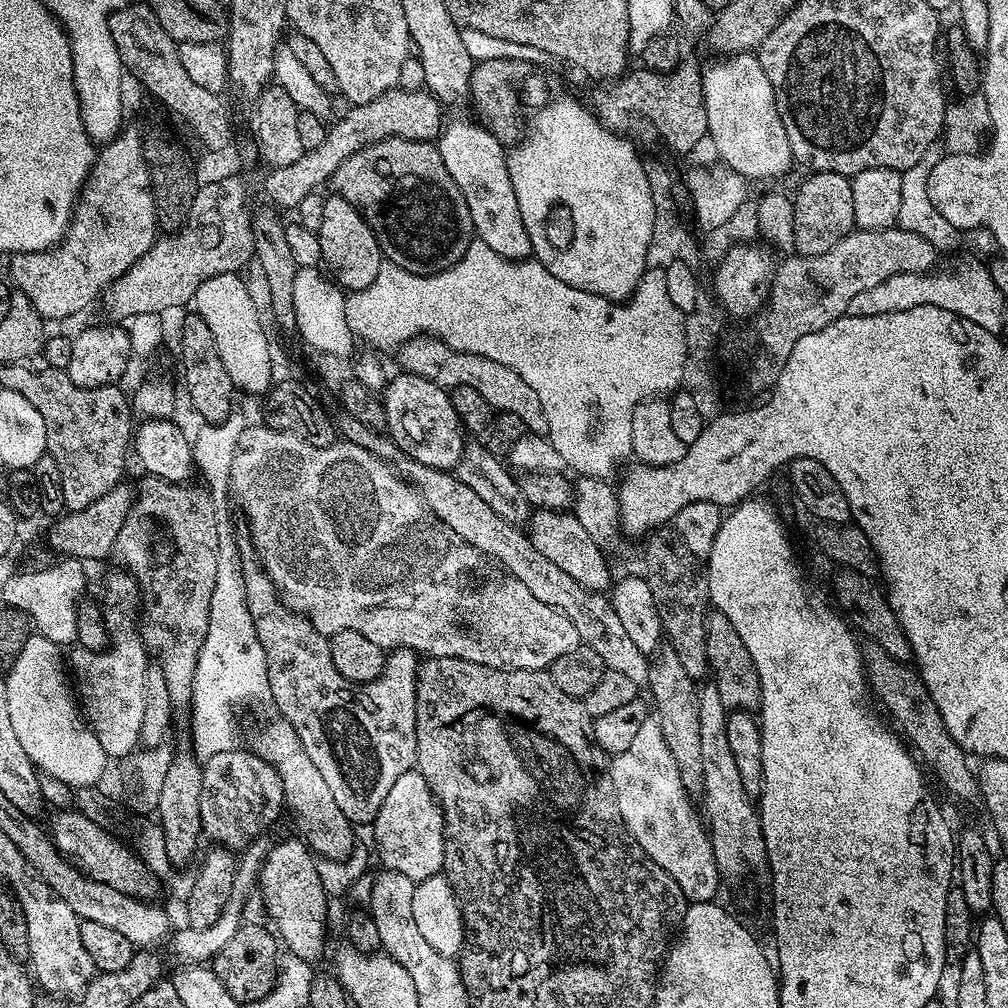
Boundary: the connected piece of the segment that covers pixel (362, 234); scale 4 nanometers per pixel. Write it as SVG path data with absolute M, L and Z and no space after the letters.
M335 194L325 195L322 206L322 226L318 226L316 237L319 238L322 246L320 259L323 267L340 288L349 293L366 290L366 286L370 286L370 282L378 278L378 270L386 262L380 253L380 243L374 230L370 230L370 226L364 221L364 216L357 208L350 206L346 198Z

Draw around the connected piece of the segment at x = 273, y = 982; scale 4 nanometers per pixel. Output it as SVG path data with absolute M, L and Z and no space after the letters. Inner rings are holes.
M243 923L234 938L210 960L212 973L218 978L218 982L222 982L230 998L234 998L242 1006L250 1006L273 995L278 984L276 944L278 948L277 937L265 925Z

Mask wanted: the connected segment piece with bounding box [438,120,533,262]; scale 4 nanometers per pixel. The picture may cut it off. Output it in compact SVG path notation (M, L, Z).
M456 120L443 129L438 140L442 162L450 170L450 178L458 182L470 206L470 218L475 235L494 254L517 262L527 260L533 255L530 234L522 222L518 210L518 198L514 198L514 186L508 173L508 158L504 144L497 140L491 131L472 120Z

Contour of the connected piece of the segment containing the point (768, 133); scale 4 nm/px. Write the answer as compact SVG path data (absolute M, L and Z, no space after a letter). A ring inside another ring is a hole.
M739 54L728 58L728 68L716 72L716 80L708 80L704 107L709 119L710 141L724 159L721 161L740 176L752 182L772 180L794 164L790 138L782 126L770 78L766 78L755 55Z

